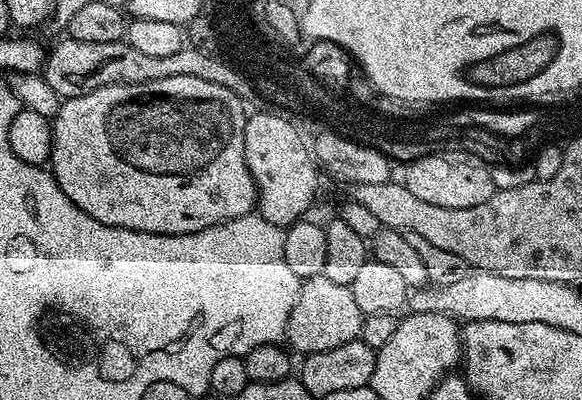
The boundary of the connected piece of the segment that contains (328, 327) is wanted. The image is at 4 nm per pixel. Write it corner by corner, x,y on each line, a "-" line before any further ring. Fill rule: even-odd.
324,274
315,275
303,280
298,289
294,309
290,309
286,343
293,352
300,351
301,356
322,353
322,349
335,349
337,345
346,345
346,341
359,339
363,320
364,314
354,302
351,287
338,285

